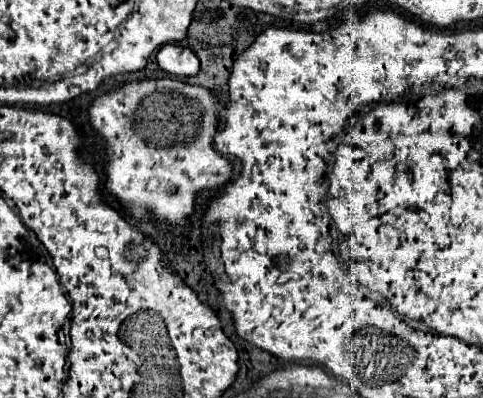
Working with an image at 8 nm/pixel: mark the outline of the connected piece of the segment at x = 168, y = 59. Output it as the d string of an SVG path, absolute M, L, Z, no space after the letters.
M167 44L157 52L157 64L163 72L175 78L195 76L199 72L199 60L189 48Z

